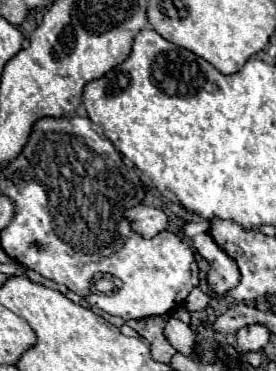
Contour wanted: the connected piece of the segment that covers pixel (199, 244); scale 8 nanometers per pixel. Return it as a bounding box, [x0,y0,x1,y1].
[193,234,239,294]

